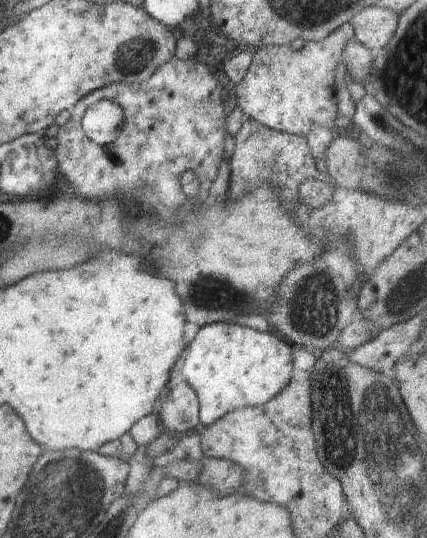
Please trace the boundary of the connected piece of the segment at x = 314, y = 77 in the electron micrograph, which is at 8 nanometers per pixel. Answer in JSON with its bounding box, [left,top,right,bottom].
[233,21,354,135]

